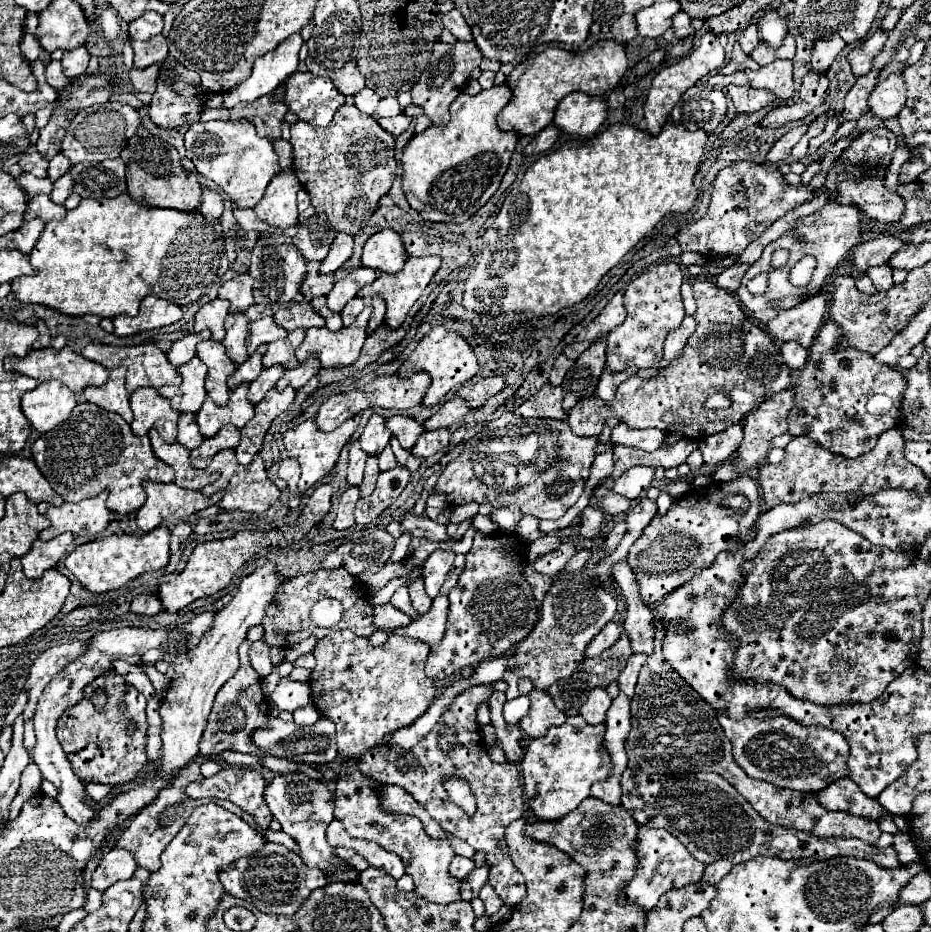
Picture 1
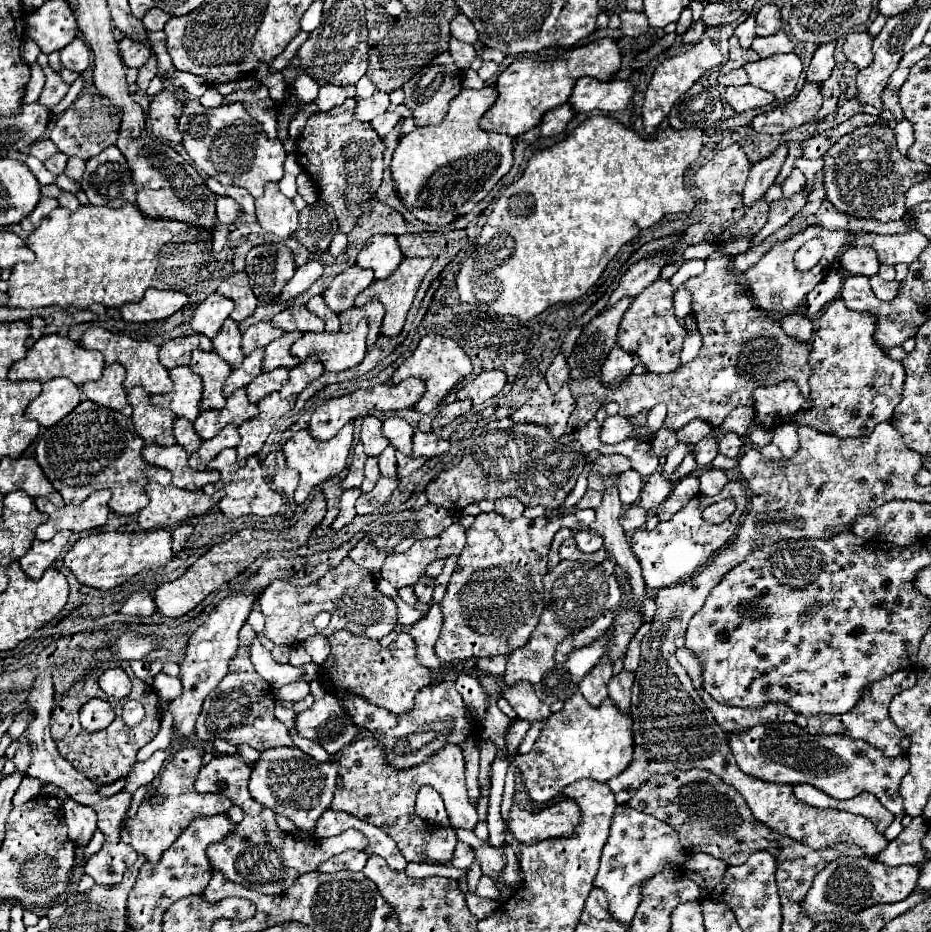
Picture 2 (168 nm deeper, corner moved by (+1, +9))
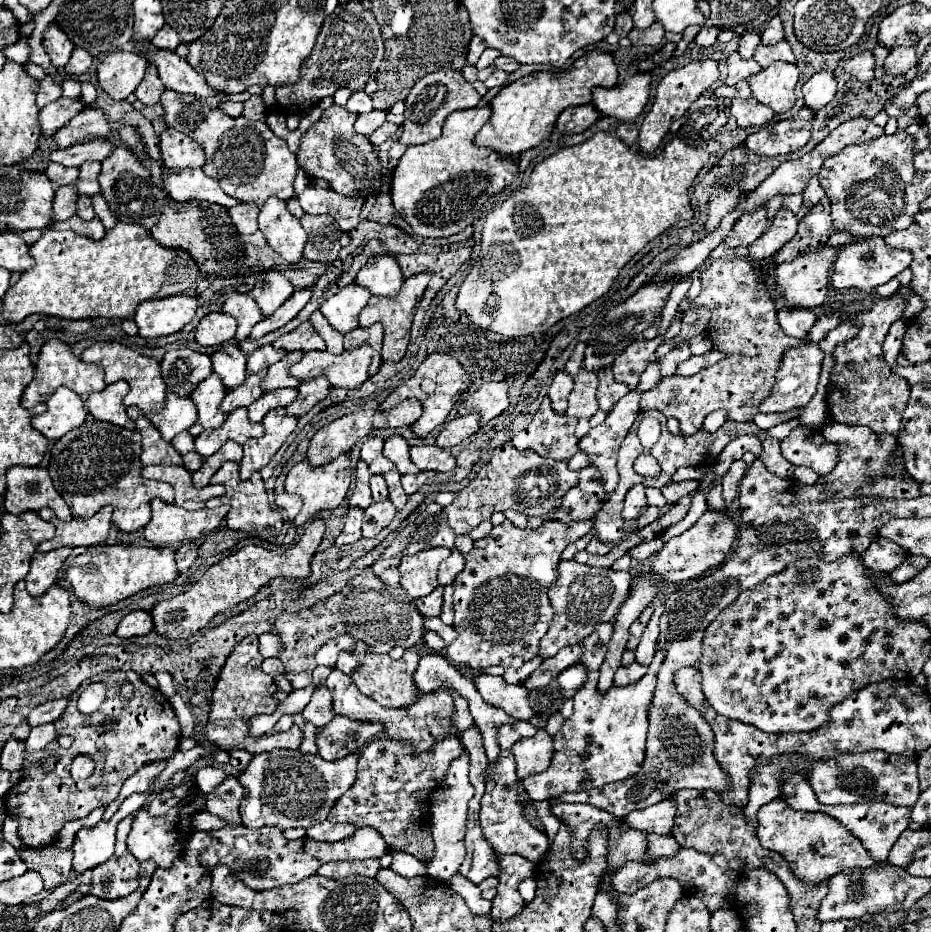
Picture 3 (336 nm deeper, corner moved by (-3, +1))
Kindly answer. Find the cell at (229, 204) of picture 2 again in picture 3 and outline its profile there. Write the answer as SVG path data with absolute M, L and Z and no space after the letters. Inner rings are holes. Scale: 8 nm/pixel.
M252 202L238 204L238 206L230 208L228 212L230 212L230 216L232 216L232 220L234 220L234 224L242 236L254 234L258 230L258 222L256 222L258 208L256 208L256 204L252 204Z

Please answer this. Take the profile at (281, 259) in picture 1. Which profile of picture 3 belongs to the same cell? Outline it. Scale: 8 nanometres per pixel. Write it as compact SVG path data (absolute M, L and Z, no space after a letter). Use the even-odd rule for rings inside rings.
M274 270L260 274L252 290L252 296L260 306L264 318L272 316L292 294L294 294L292 284L280 272L274 272Z

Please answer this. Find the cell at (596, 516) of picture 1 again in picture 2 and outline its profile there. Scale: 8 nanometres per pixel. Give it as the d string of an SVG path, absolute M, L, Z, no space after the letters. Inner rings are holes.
M574 508L568 514L552 510L534 520L524 516L506 520L496 512L478 514L466 530L466 546L442 600L444 624L434 646L436 656L442 662L490 658L524 646L544 610L542 578L548 572L548 548L554 534L562 526L590 530L594 520L592 508Z

